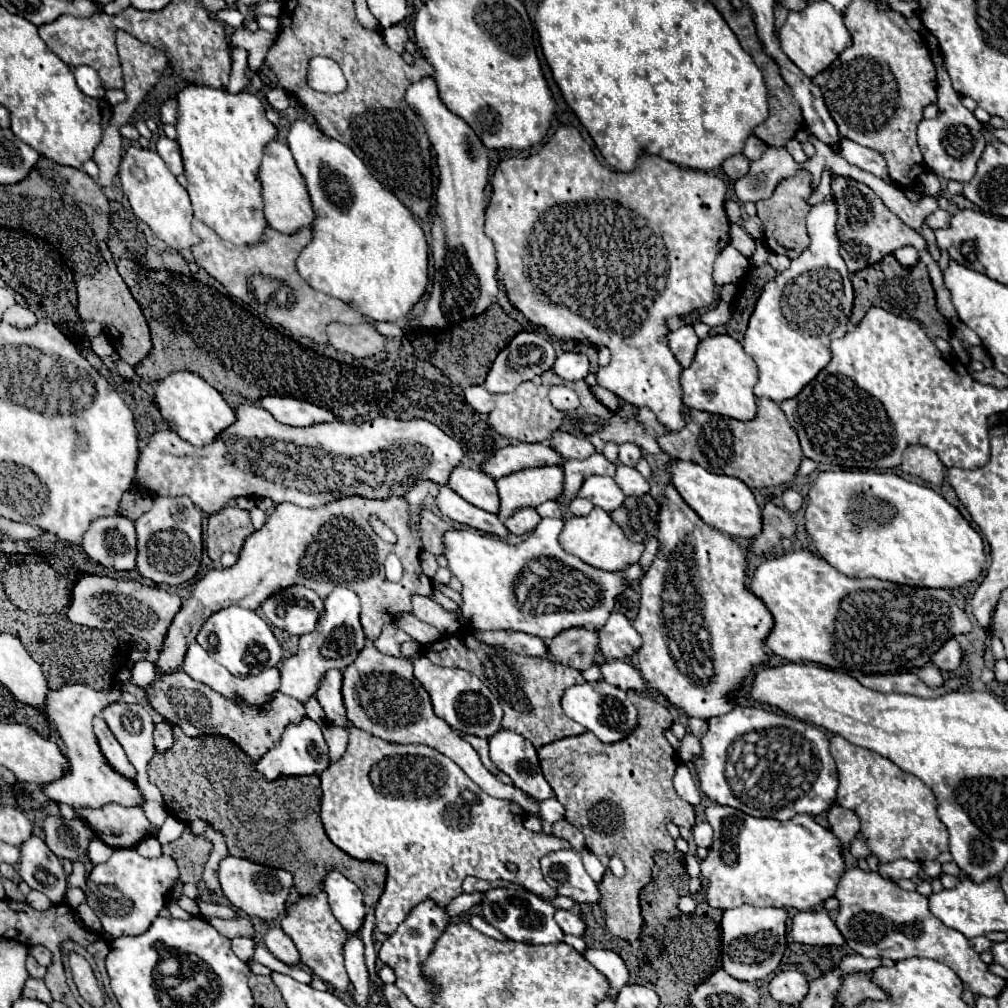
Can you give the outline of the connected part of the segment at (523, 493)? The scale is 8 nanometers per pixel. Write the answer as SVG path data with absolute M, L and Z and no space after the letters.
M541 466L513 472L495 480L501 506L499 518L507 520L519 508L537 508L547 500L557 500L563 492L563 468Z

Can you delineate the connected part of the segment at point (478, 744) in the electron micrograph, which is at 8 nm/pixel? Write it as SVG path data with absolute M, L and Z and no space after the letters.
M461 734L461 737L468 741L477 753L479 753L480 757L482 757L482 761L486 761L486 765L490 765L490 771L494 771L494 775L497 771L496 766L492 763L489 757L489 745L488 739L479 738L477 736L468 735L468 734Z

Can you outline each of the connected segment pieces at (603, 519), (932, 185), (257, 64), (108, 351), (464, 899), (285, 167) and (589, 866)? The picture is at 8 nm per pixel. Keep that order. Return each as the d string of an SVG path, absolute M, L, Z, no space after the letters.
M593 508L587 516L571 516L569 520L565 520L559 542L567 554L573 554L573 556L581 558L585 564L605 570L605 572L625 570L629 564L633 564L641 558L645 549L643 543L635 544L635 542L627 540L623 530L601 508Z
M933 172L921 174L921 176L919 176L919 186L921 186L923 194L927 194L927 196L933 196L933 194L939 194L939 192L941 192L939 178L937 178Z
M243 26L237 28L233 32L233 36L231 36L231 42L235 46L247 48L248 67L253 70L255 75L250 79L250 84L255 92L258 92L262 88L262 82L258 74L261 67L261 58L267 54L267 50L273 44L273 40L275 40L275 36L271 32L267 32L267 30L259 29L256 32L251 32L245 30Z
M99 334L97 338L93 338L93 342L91 342L91 350L93 350L99 358L109 358L109 356L115 352L115 348L111 346L111 342L107 340L105 334Z
M471 892L471 894L461 894L461 896L457 896L457 898L453 898L453 902L447 906L447 912L449 912L449 916L459 916L459 914L463 914L463 912L467 912L467 910L471 910L473 906L477 906L481 900L483 900L483 896L485 896L485 892Z
M273 140L265 146L265 154L261 158L261 166L257 172L257 180L261 184L261 198L263 198L263 212L267 218L267 224L283 234L293 234L301 226L311 226L313 222L313 210L309 202L309 194L303 182L303 176L299 174L295 160L289 152L289 146L281 140Z
M587 848L581 852L581 858L583 858L585 870L589 872L589 876L599 884L599 882L601 882L601 878L603 878L603 872L605 872L603 864L599 862L599 858L597 858L593 852L589 852Z

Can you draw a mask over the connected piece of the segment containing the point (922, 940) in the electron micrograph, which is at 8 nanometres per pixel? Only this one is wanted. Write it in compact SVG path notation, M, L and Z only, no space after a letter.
M851 868L841 876L835 898L839 900L835 924L847 946L857 954L865 958L891 958L893 962L913 956L939 960L961 978L965 990L971 990L977 996L999 996L1005 988L1005 980L987 970L987 964L969 946L969 940L961 932L947 928L939 918L933 918L925 896L901 890L895 882L885 880L877 872Z

